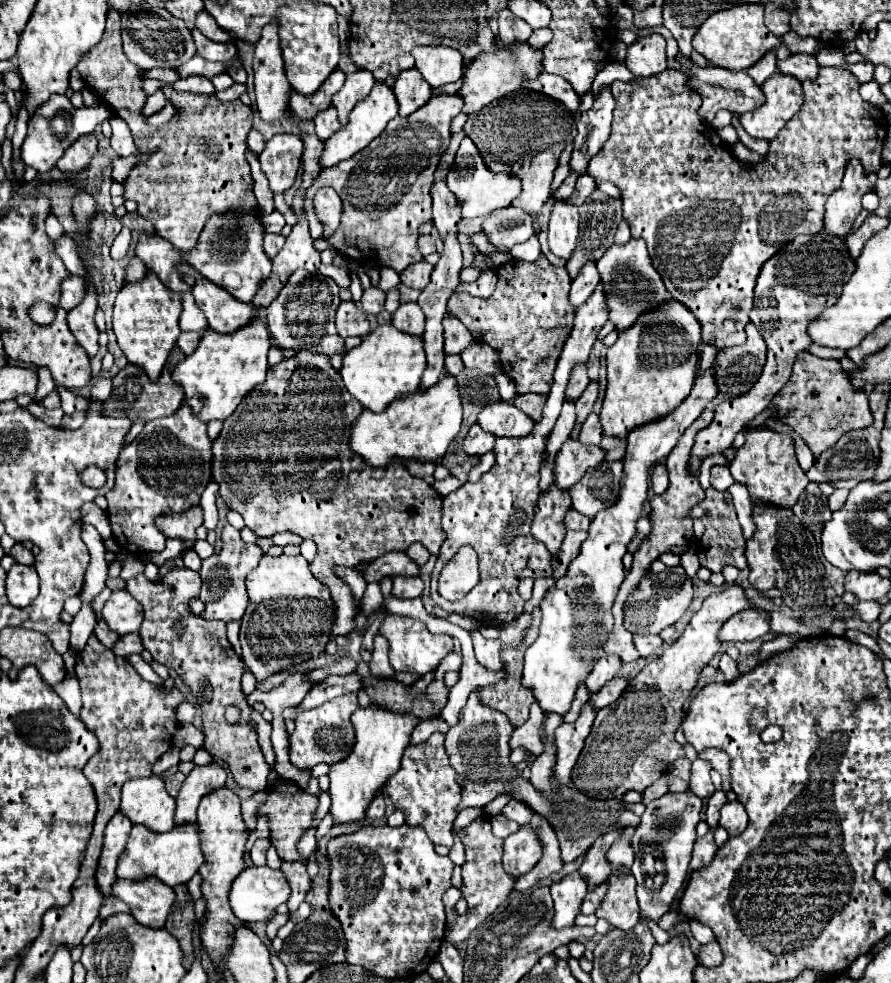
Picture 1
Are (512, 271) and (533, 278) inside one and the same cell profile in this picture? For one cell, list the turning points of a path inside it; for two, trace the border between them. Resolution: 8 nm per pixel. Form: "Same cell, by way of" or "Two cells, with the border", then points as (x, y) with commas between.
Same cell, by way of (523, 275)

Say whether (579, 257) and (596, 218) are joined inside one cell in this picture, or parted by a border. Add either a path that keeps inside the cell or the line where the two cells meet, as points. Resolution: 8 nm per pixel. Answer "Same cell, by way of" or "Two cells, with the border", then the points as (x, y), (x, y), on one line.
Same cell, by way of (584, 238)

